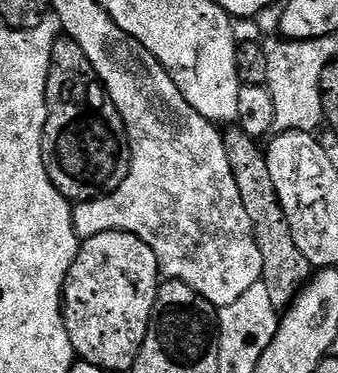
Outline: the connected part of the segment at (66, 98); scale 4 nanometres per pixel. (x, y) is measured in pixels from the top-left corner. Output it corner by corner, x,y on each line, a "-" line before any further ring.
71,39
57,40
52,53
52,65
48,73
48,88
46,102
46,116
44,129
44,163
53,187
60,190
62,196
66,197
72,203
81,201
95,201
94,189
98,183
80,183
62,177
62,173
54,167
52,161
52,149
54,143
60,139
60,131
64,125
82,113
90,113
96,103
92,103
92,84
98,80
92,71
92,64
86,59
86,55
81,51
80,46

